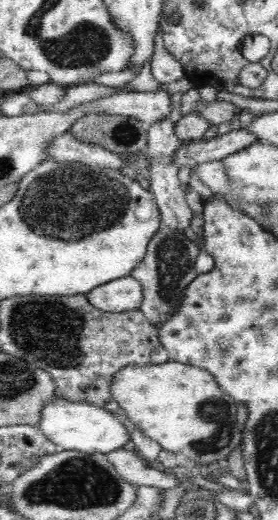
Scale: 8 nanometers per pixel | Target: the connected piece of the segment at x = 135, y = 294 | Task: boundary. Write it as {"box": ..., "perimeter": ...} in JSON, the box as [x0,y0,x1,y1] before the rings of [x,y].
{"box":[86,274,143,312],"perimeter":[[[131,274],[106,284],[101,284],[86,293],[90,304],[104,312],[126,312],[141,308],[143,286]]]}

